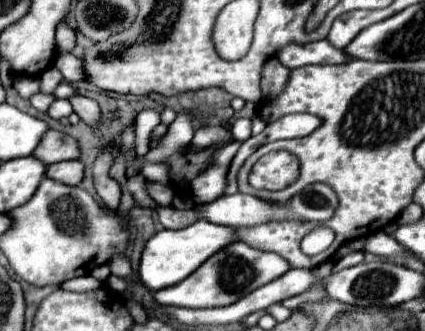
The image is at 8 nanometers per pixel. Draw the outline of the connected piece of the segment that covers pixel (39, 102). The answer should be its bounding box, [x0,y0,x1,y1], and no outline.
[29,93,55,113]

